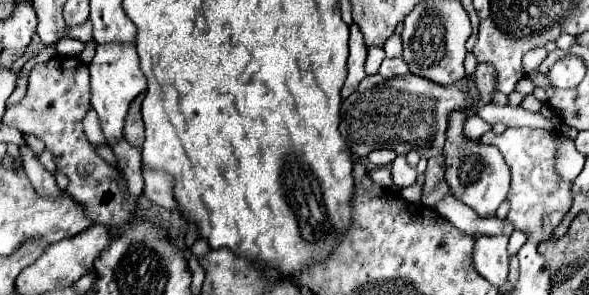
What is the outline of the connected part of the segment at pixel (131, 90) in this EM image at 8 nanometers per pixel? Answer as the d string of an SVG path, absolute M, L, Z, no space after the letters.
M108 42L108 44L98 44L96 56L90 62L90 88L92 88L92 108L98 112L102 132L108 136L108 144L114 142L116 138L122 136L124 128L124 116L128 112L130 102L146 90L146 76L142 74L138 66L138 54L136 46L132 42Z

